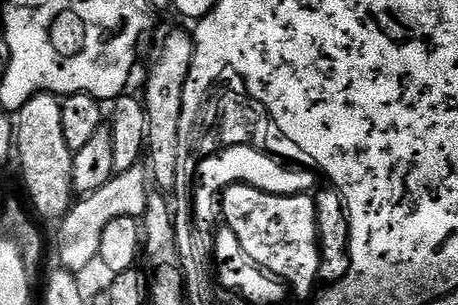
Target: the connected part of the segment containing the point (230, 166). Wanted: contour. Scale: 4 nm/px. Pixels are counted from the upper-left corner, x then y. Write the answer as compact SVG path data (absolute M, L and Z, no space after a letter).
M242 144L242 146L232 146L218 154L206 157L204 160L202 158L197 165L196 181L192 192L192 212L195 231L202 236L208 236L208 233L213 230L216 224L216 218L218 222L218 216L216 213L218 197L227 187L233 184L250 185L252 187L256 187L256 189L260 189L260 191L265 191L266 193L294 195L313 191L312 188L314 184L315 186L317 185L317 182L317 177L313 171L303 169L297 170L288 167L281 162L266 159L263 153L256 152L256 150L252 149L248 144Z

